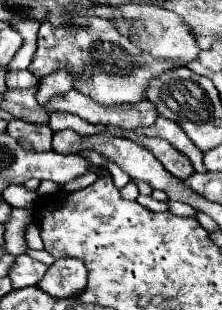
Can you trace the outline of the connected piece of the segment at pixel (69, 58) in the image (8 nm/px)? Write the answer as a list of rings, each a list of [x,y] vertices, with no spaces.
[[[91,17],[91,25],[83,25],[83,29],[63,29],[63,25],[55,27],[45,19],[37,35],[37,51],[33,63],[29,65],[29,71],[37,79],[43,79],[53,71],[67,69],[75,77],[77,91],[89,95],[97,103],[117,105],[145,99],[149,79],[173,67],[179,67],[179,63],[153,59],[131,39],[123,37],[111,21]]]

